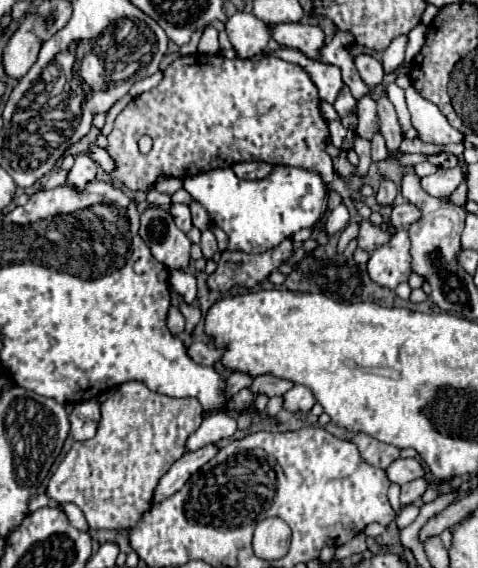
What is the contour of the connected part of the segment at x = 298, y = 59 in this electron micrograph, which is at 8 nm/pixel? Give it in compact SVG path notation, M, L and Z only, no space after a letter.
M276 49L274 55L286 59L286 61L292 61L296 65L300 65L312 79L312 83L316 85L318 89L318 97L322 101L328 101L328 103L334 103L338 91L342 89L342 77L340 77L340 67L334 67L334 65L326 65L326 63L320 63L320 61L314 61L310 57L306 57L302 51L296 51L296 49Z

